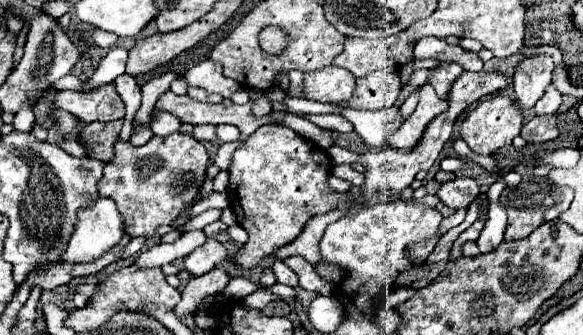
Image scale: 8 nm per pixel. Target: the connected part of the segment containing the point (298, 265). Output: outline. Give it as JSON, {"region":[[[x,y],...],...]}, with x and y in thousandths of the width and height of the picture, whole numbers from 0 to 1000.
{"region":[[[492,767],[492,773],[489,773],[489,791],[499,797],[499,803],[509,815],[513,851],[516,851],[520,863],[540,869],[540,875],[551,875],[551,881],[568,881],[568,875],[571,875],[571,851],[561,845],[561,839],[554,839],[554,833],[540,815],[537,791],[533,791],[530,779],[523,779],[520,767]]]}

